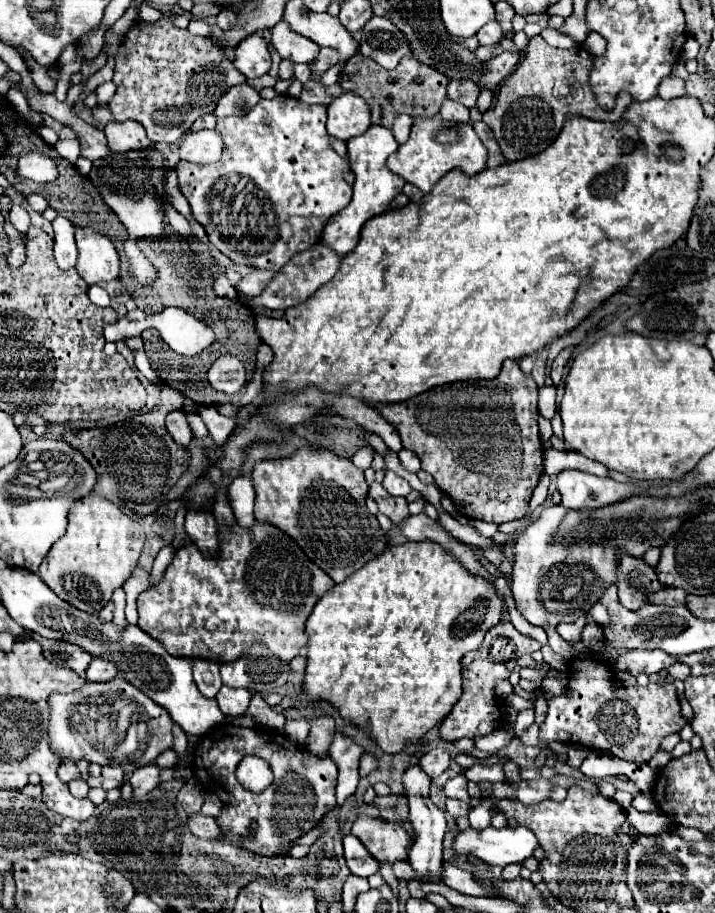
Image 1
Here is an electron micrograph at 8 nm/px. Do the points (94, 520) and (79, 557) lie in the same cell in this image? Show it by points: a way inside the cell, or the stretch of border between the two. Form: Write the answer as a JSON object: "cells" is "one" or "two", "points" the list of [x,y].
{"cells":"one","points":[[88,539]]}

